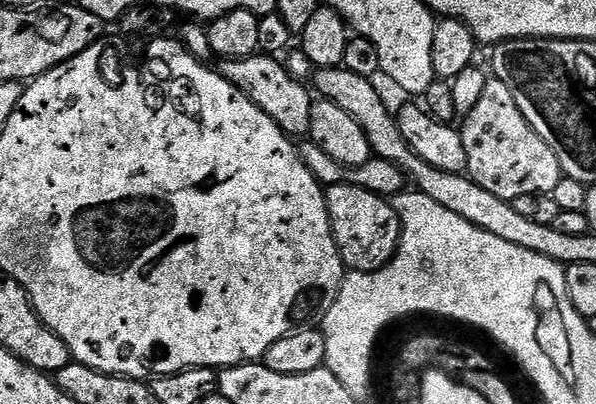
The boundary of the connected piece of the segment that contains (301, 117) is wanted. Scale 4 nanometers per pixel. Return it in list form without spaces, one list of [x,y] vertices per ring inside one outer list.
[[[256,55],[240,61],[224,60],[222,65],[223,76],[232,81],[257,107],[261,107],[261,111],[265,111],[265,115],[269,115],[277,127],[285,130],[288,137],[303,139],[308,136],[312,90],[304,82],[298,81],[278,56]]]

